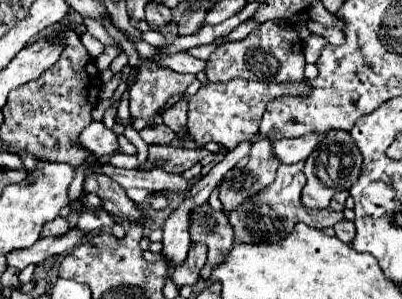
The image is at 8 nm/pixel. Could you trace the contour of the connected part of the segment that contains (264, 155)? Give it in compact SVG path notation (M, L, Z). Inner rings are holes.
M262 139L252 145L250 161L244 169L234 167L226 173L220 183L220 201L226 213L234 211L240 203L256 195L256 191L268 187L276 179L276 169L280 163L272 155L272 147L268 139Z

